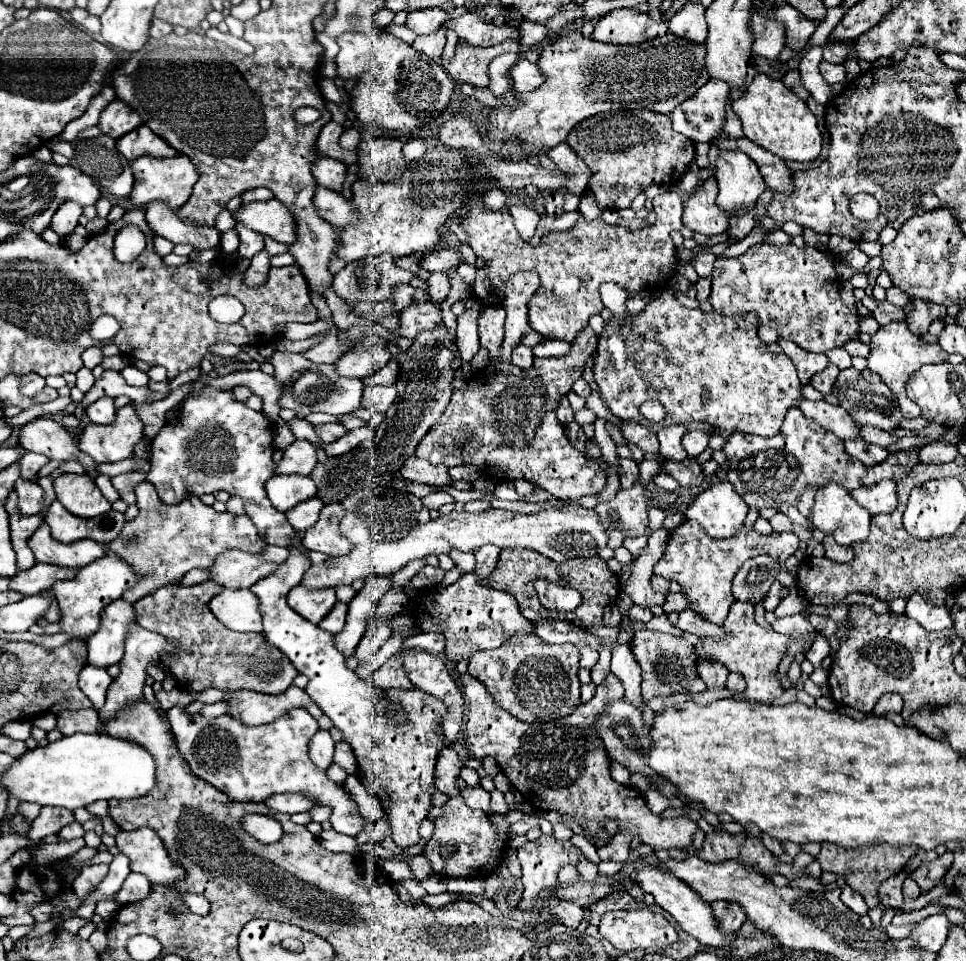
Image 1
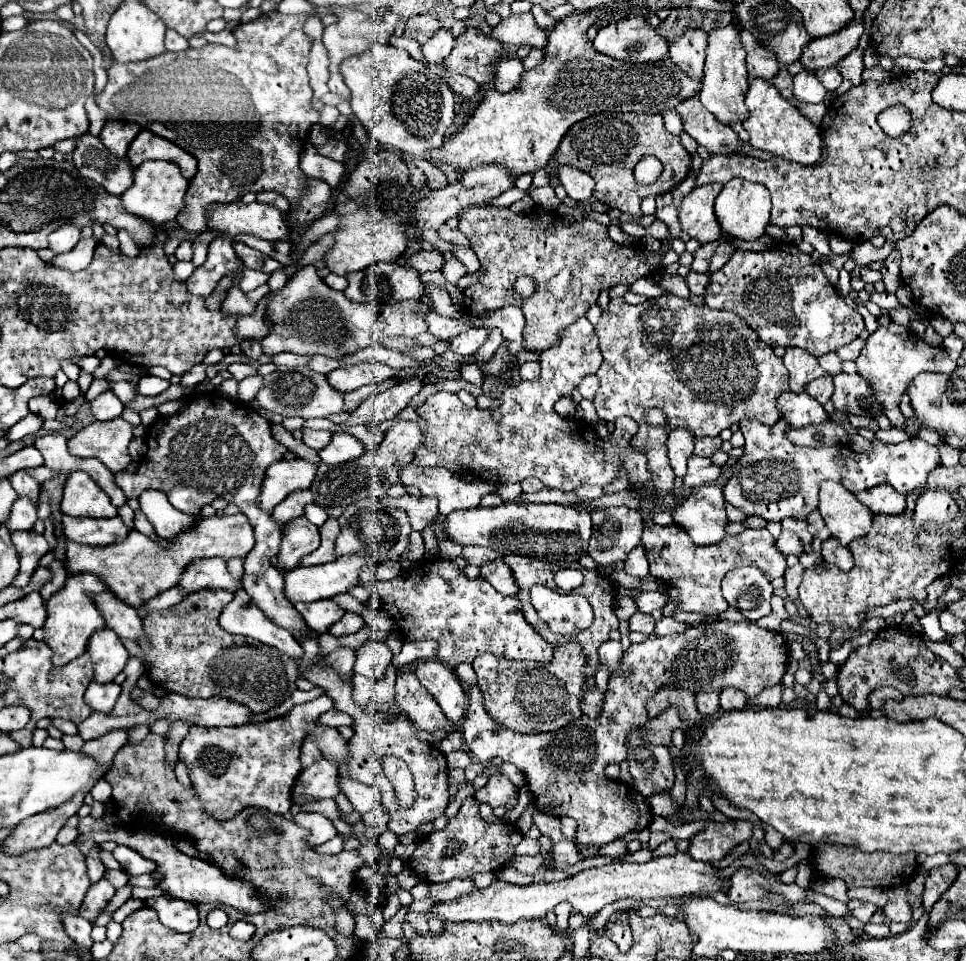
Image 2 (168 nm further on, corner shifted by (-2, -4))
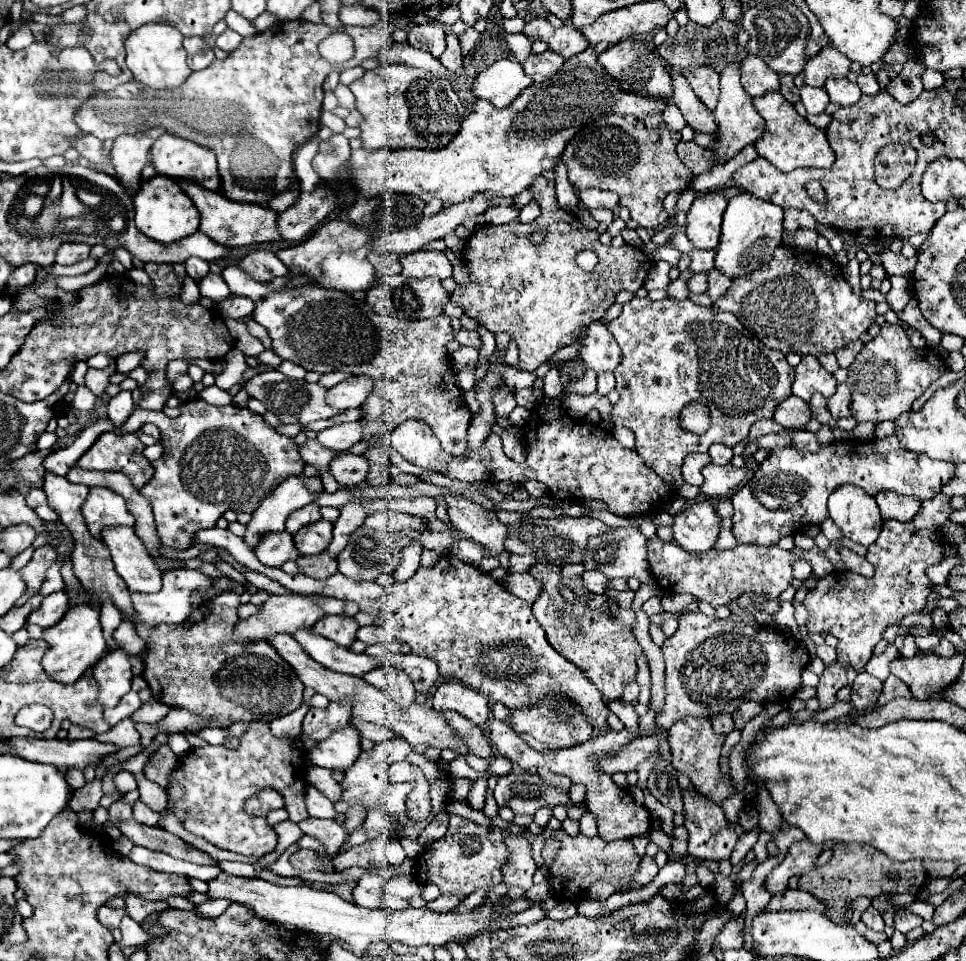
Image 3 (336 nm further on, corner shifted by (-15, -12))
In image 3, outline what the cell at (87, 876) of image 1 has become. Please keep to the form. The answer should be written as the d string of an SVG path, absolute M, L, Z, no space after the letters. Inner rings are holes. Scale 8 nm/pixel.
M108 904L98 908L98 922L112 932L116 942L122 940L122 936L120 936L120 920L122 920L122 916L124 916L124 908L112 908Z

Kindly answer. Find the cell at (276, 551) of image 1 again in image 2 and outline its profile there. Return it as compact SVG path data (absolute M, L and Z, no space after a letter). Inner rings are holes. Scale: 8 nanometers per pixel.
M232 558L227 561L227 568L236 582L241 585L244 574L244 560L240 558Z

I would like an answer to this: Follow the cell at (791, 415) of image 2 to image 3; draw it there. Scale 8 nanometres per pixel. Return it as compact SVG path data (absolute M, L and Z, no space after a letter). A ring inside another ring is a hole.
M790 396L784 402L780 402L780 406L776 408L774 420L786 428L804 428L810 420L812 420L812 410L808 406L808 402L804 402L802 398Z

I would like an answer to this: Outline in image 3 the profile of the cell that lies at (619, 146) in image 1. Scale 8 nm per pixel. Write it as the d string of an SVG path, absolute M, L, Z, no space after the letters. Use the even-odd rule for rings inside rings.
M608 114L580 130L566 146L562 162L568 168L568 180L576 190L598 188L612 190L620 196L620 206L630 210L646 230L656 230L656 220L666 222L662 200L670 192L684 192L690 188L694 174L682 164L676 154L680 134L670 130L660 114L636 120L630 116Z

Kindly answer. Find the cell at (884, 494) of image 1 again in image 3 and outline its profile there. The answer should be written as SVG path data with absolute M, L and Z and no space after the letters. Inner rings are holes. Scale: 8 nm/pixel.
M892 492L876 494L876 502L880 506L884 520L894 518L900 522L910 522L920 512L920 506L922 506L922 502L916 502L916 498L904 498Z

